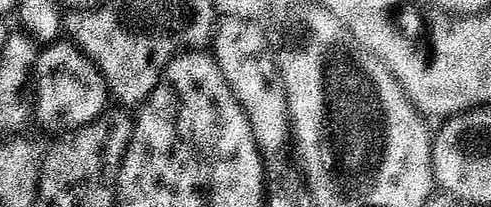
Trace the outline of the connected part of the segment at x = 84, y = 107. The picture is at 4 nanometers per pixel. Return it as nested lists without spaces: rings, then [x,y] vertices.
[[[58,41],[47,46],[39,54],[34,69],[34,82],[36,84],[36,123],[38,119],[39,125],[46,131],[58,131],[54,133],[75,131],[92,121],[96,121],[102,116],[102,112],[107,110],[108,92],[106,81],[103,79],[101,71],[78,50],[73,42]]]

